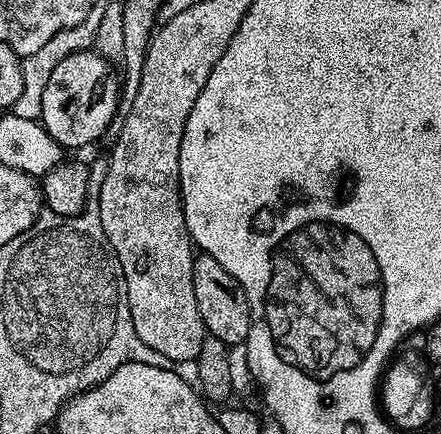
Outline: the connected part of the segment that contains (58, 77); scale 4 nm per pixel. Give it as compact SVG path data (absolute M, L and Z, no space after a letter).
M76 50L65 58L56 58L50 80L46 80L46 92L42 92L42 112L39 121L61 146L76 150L96 142L108 130L112 117L117 117L117 91L104 87L104 73L109 63L103 53L92 50Z

